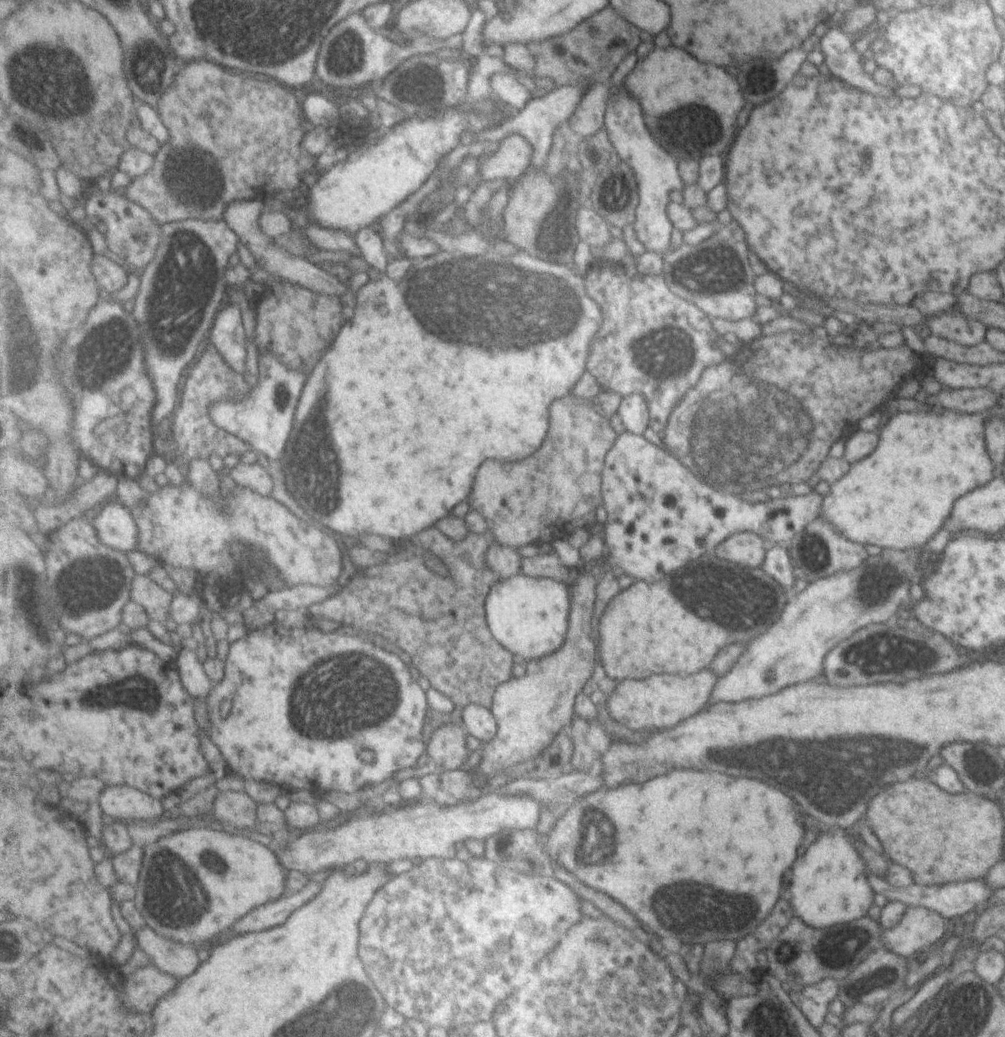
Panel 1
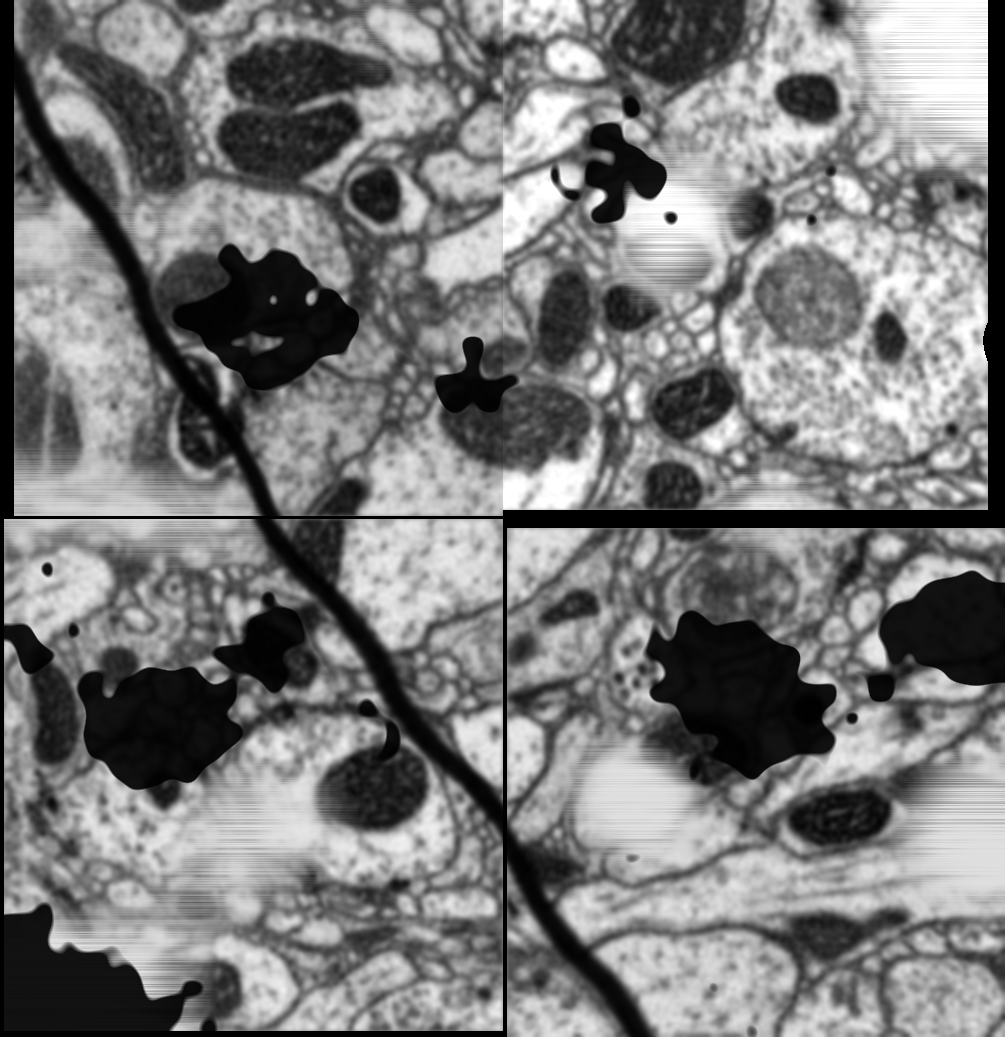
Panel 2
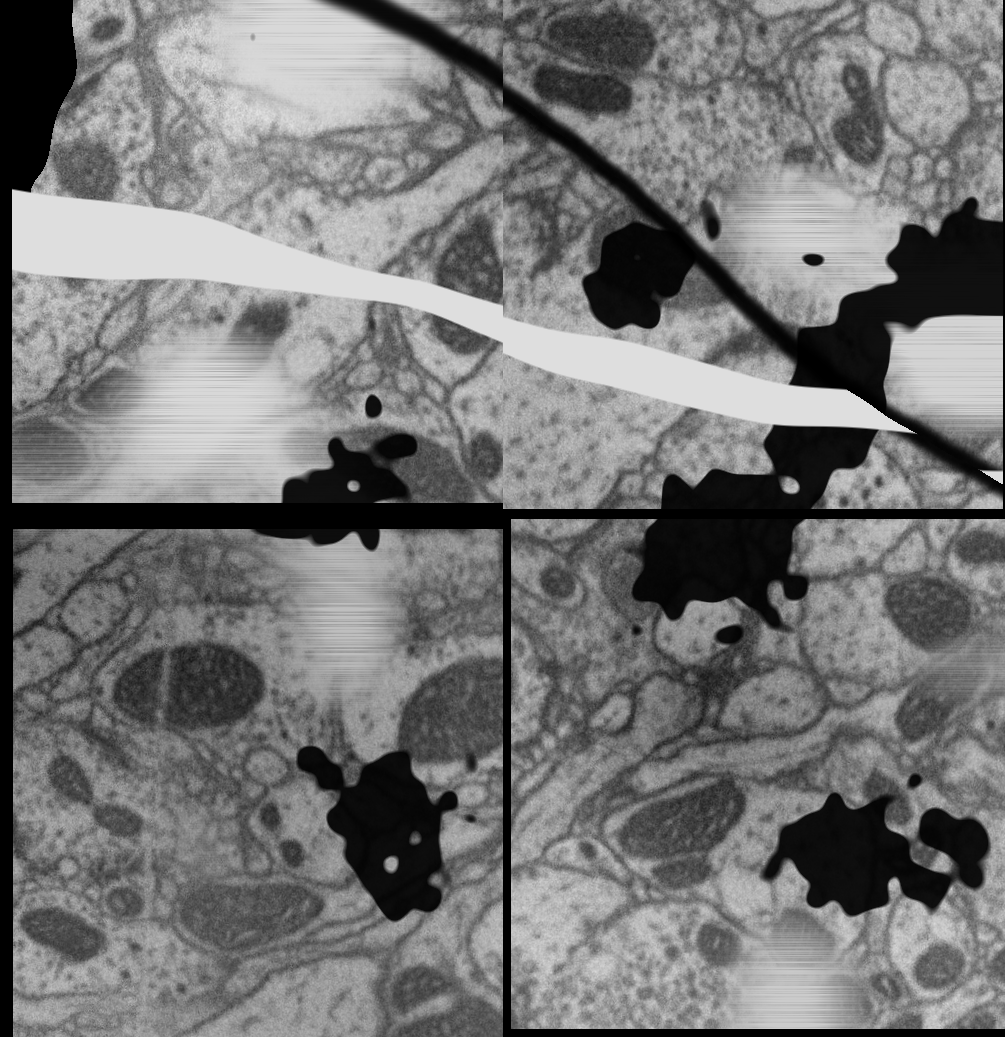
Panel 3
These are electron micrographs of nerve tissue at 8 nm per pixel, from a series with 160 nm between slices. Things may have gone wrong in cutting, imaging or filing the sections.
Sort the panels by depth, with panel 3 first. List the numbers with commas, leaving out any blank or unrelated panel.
3, 1, 2

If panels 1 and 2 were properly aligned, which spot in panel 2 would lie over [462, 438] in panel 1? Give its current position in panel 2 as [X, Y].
[458, 569]

